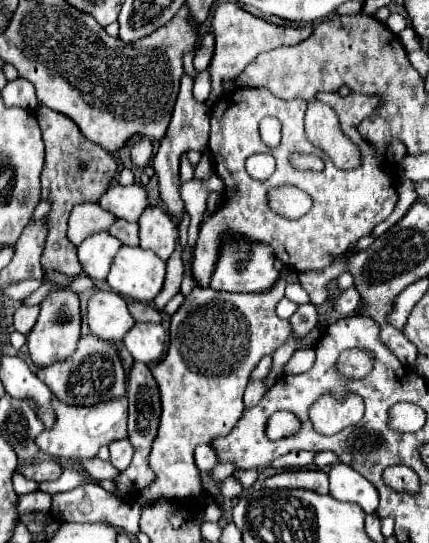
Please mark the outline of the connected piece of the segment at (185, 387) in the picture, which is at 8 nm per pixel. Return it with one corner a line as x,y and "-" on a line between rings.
279,278
277,286
273,286
269,294
229,294
229,292
217,292
211,288
195,286
191,294
185,296
185,302
171,318
169,354
157,366
151,368
159,384
161,404
163,404
159,434
151,450
151,466
153,472
157,474
157,482
153,482
153,486
149,486
149,490
145,490
145,494
141,494
137,502
145,502
161,494
169,498
189,498
189,496
199,496
203,492
201,474
193,460
195,448
199,444
211,444
215,438
227,436
233,430
233,426
243,414
245,384
249,382
249,374
253,372
257,362
263,356
273,354
289,338
297,338
297,342
301,340
301,336
293,332
291,322
281,320
275,314
275,304
283,298
283,290
285,290
285,280

